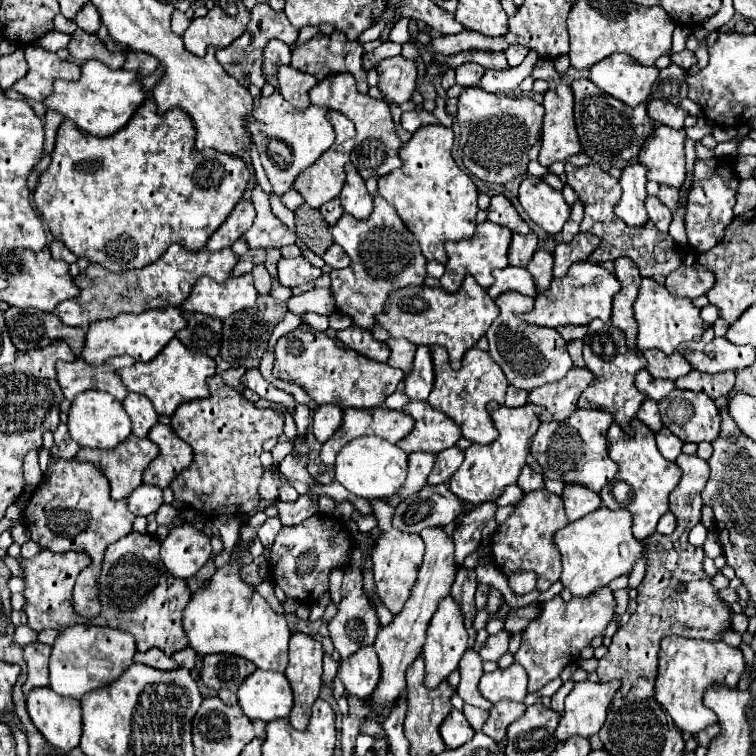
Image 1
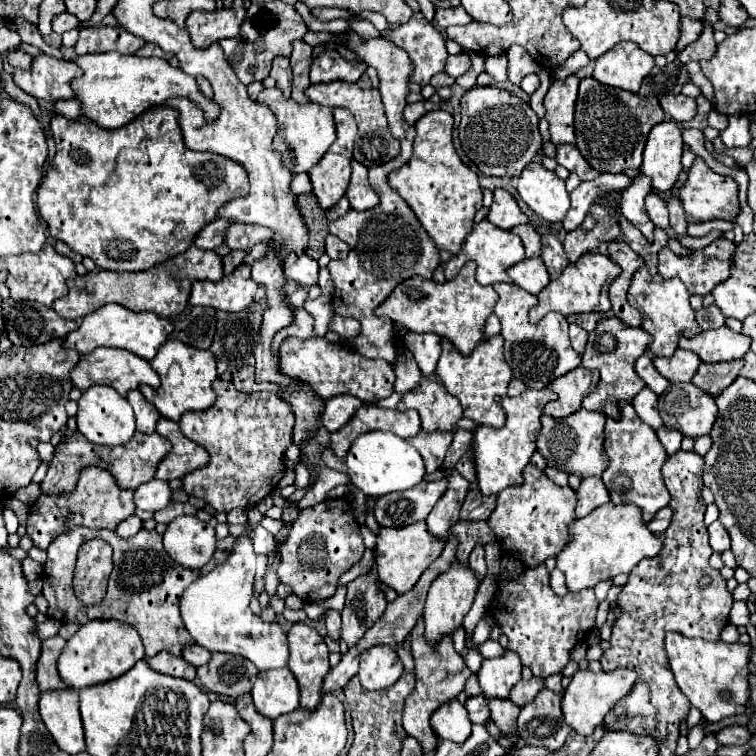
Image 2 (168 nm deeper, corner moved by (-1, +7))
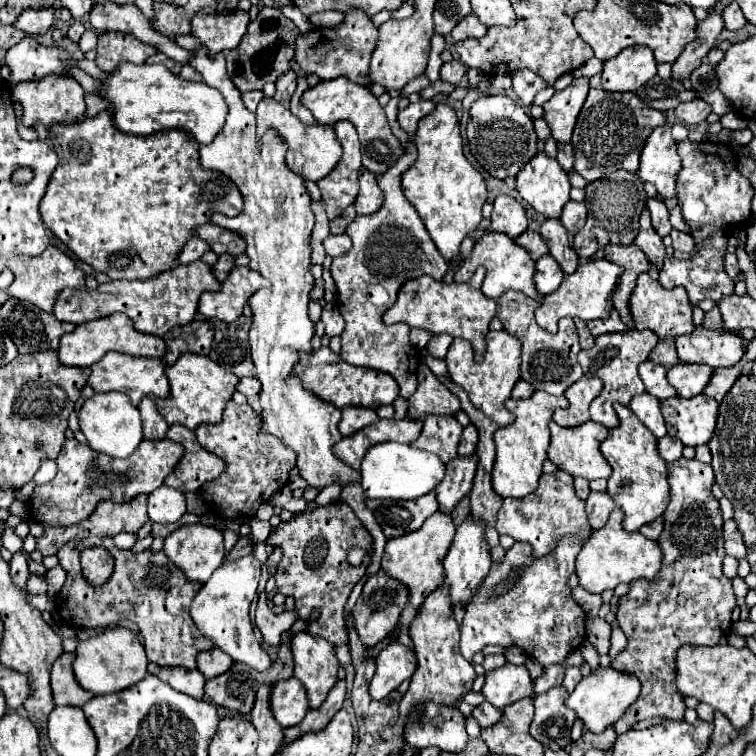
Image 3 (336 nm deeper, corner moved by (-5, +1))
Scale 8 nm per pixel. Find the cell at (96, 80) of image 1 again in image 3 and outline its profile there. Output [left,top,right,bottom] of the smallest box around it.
[100,64,228,144]

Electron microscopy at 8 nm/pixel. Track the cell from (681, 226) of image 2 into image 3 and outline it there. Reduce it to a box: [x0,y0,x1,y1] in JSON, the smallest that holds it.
[672,230,694,252]

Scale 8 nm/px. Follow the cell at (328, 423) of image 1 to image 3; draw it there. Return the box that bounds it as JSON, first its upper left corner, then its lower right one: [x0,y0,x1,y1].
[338,406,380,436]

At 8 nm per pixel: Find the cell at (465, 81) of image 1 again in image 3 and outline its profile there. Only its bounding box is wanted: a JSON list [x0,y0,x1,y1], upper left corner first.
[440,60,466,86]

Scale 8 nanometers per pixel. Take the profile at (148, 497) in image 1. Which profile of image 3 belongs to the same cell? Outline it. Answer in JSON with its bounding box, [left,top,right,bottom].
[148,486,186,522]

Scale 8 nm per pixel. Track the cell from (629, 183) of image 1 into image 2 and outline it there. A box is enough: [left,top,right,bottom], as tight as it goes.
[620,172,654,242]

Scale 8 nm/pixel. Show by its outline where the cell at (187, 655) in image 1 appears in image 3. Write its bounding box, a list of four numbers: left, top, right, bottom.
[198,648,234,678]

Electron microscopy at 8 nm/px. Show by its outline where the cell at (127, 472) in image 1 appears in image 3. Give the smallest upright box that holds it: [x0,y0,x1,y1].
[30,440,184,526]

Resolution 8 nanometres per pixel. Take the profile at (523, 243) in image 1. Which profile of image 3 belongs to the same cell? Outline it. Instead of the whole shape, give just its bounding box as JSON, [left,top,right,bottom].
[516,230,548,260]

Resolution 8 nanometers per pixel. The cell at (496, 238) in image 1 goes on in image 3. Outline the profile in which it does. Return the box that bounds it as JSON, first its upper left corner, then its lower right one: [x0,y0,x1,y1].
[454,232,540,298]

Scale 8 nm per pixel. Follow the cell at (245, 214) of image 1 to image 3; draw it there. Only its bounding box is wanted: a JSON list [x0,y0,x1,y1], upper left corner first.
[178,236,210,264]

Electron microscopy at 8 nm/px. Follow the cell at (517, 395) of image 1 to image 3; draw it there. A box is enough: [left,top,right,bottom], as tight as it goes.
[512,380,534,400]

